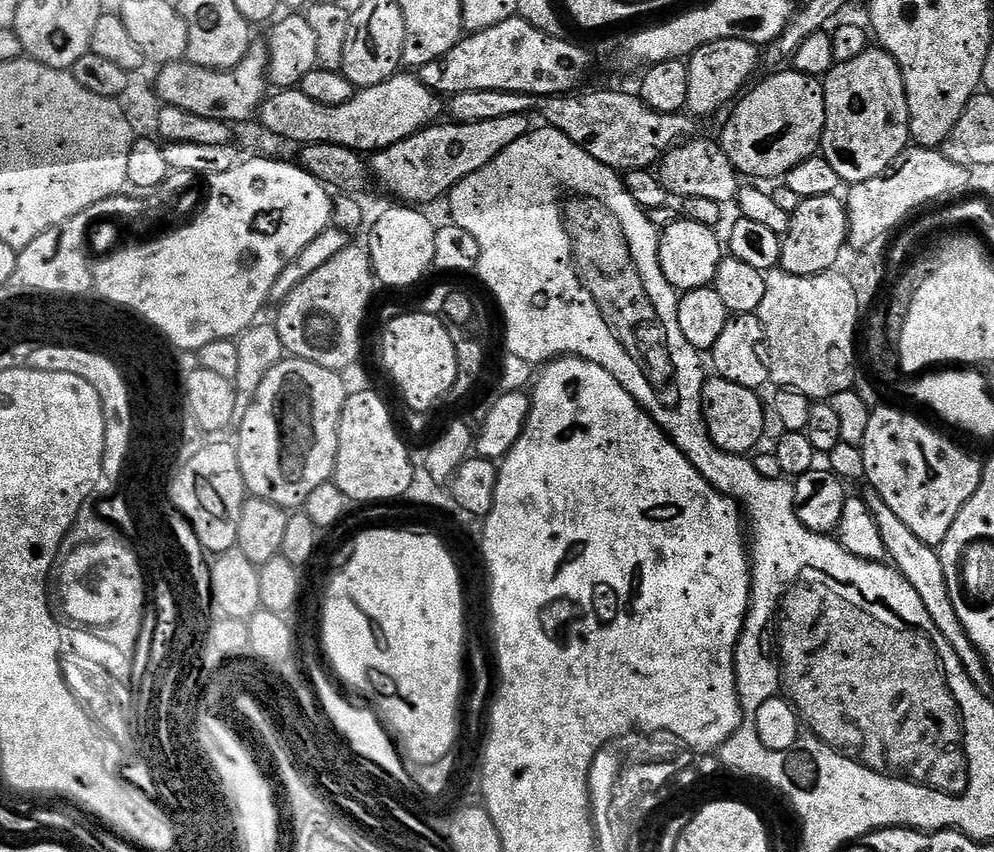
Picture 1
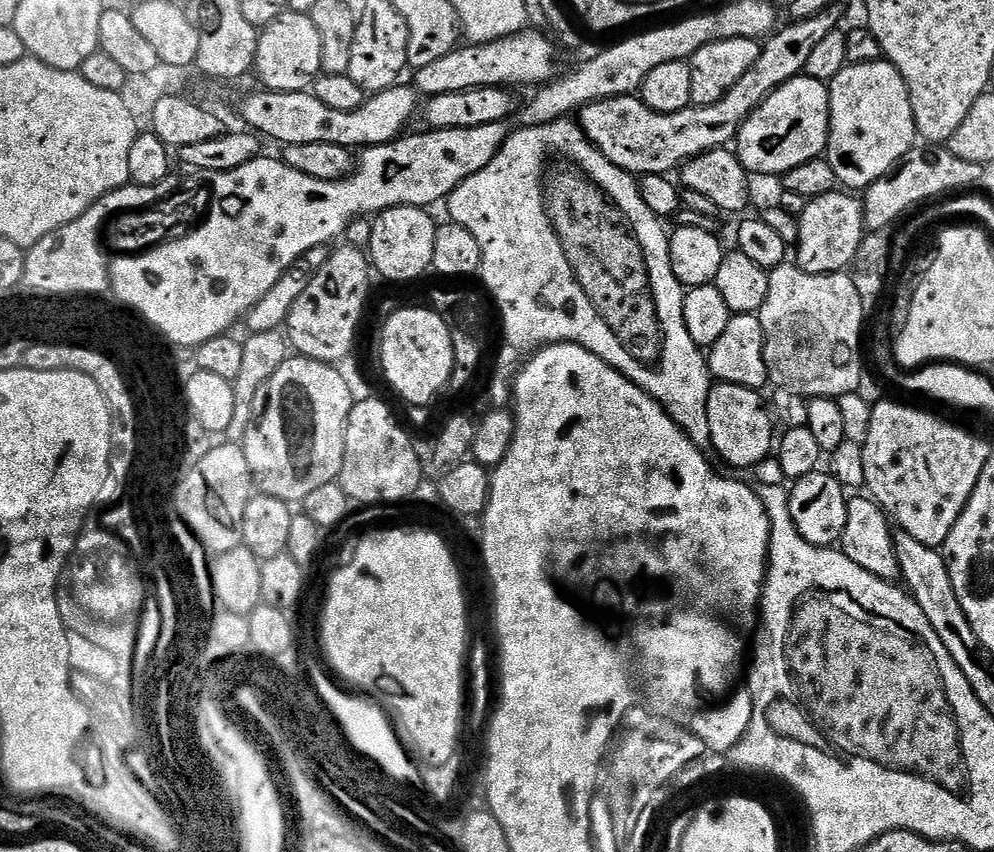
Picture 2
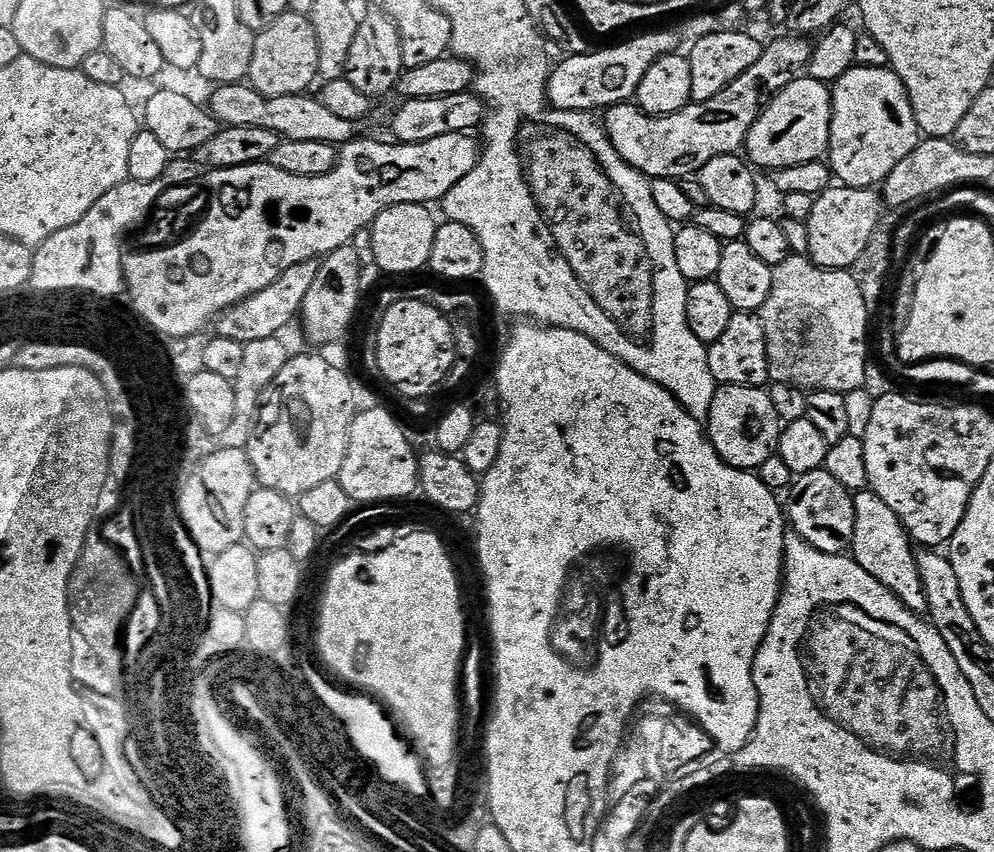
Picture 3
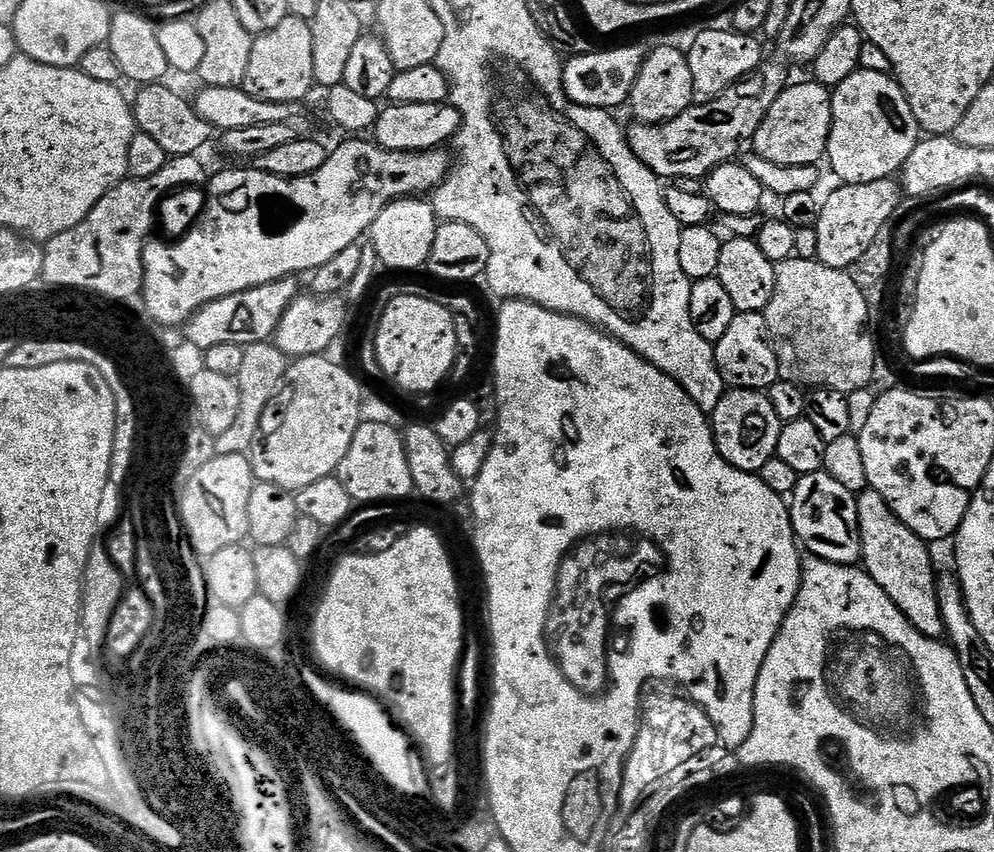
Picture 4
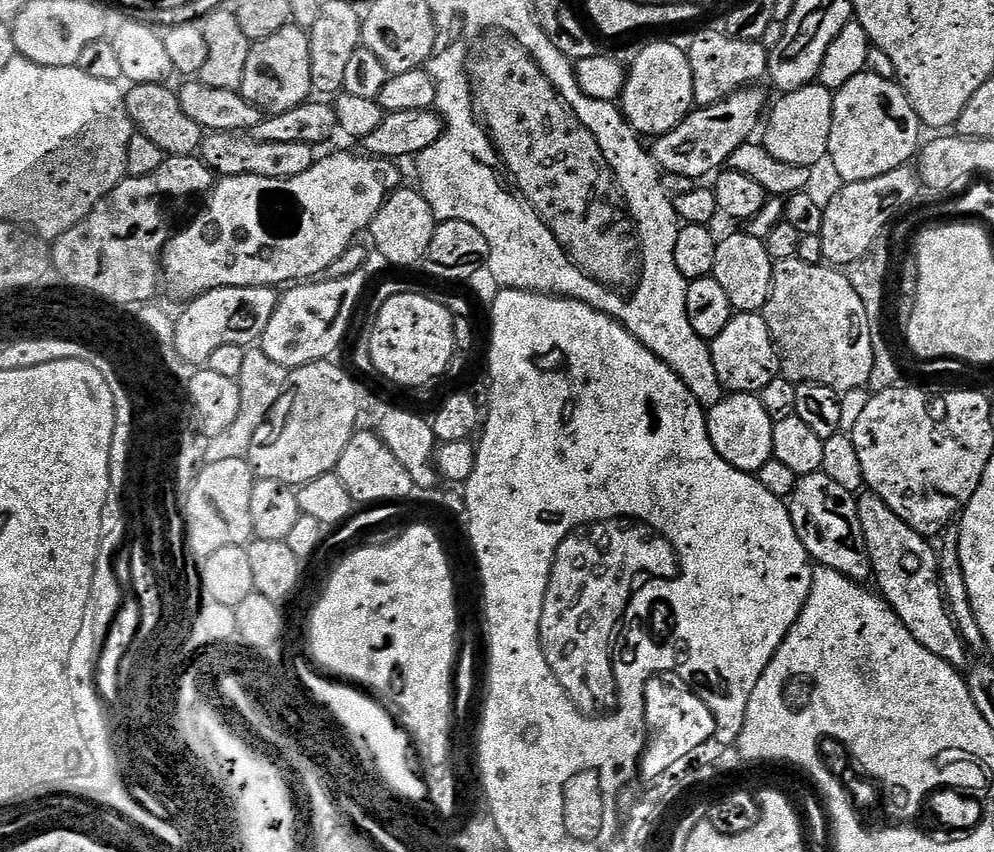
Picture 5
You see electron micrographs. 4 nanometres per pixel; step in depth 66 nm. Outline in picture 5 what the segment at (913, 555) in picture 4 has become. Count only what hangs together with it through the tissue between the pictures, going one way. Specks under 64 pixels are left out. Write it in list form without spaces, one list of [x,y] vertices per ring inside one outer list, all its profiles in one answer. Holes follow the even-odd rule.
[[[871,492],[857,497],[858,516],[870,554],[873,579],[881,597],[894,609],[899,620],[926,650],[938,655],[952,668],[965,669],[968,647],[956,630],[952,615],[944,601],[937,570],[937,549],[927,537],[918,534],[890,510],[882,499]]]

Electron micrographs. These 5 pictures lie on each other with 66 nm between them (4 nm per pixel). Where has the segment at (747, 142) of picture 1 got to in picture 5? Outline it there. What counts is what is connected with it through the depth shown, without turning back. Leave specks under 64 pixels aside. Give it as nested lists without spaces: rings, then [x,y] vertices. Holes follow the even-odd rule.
[[[819,82],[808,84],[802,90],[783,93],[779,97],[780,101],[776,105],[773,103],[770,111],[767,113],[766,123],[762,128],[762,136],[764,132],[764,137],[762,137],[764,148],[770,150],[770,154],[774,154],[774,158],[778,158],[778,162],[790,162],[794,166],[802,166],[807,169],[816,163],[818,158],[827,156],[828,147],[830,146],[833,95],[833,92],[829,88],[823,88]]]

